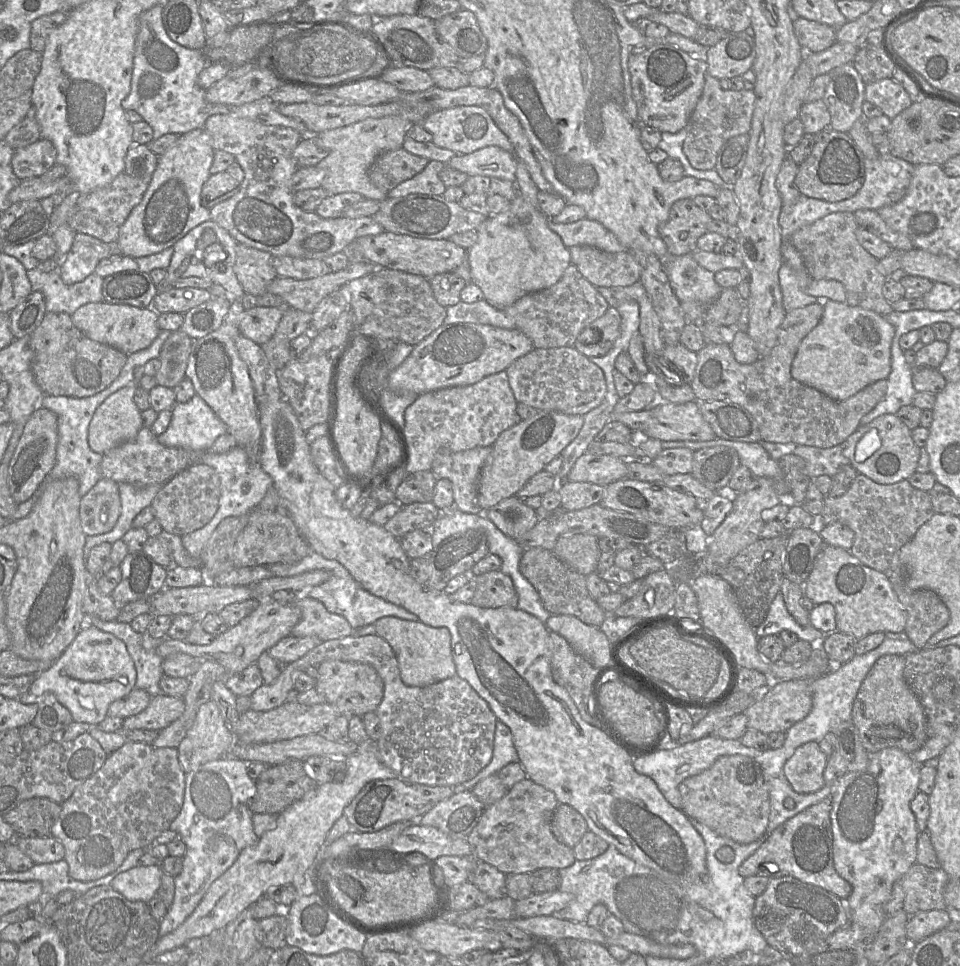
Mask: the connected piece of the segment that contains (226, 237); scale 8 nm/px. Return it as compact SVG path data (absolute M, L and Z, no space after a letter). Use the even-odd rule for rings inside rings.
M211 219L196 226L174 244L171 262L166 270L167 275L163 284L159 286L159 291L173 288L173 285L181 278L195 276L209 279L213 284L221 285L227 291L227 298L231 297L233 303L239 303L238 311L243 311L251 306L279 306L283 308L285 303L274 294L265 292L262 295L251 296L244 292L234 272L236 244L238 243L229 232ZM203 253L211 256L208 264L201 262Z

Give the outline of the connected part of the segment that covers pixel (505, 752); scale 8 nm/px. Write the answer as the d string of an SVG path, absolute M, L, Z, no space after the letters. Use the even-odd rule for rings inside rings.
M497 720L494 735L493 754L490 763L473 779L452 788L455 789L455 793L461 791L472 791L475 785L481 780L490 775L498 774L498 772L507 764L518 761L518 753L514 747L510 729L505 724Z

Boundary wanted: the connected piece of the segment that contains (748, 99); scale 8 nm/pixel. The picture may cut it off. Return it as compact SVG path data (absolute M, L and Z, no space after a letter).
M706 73L703 92L686 126L687 136L683 142L683 152L695 169L714 169L724 143L732 137L749 133L754 104L755 94L752 90L724 90L717 78Z

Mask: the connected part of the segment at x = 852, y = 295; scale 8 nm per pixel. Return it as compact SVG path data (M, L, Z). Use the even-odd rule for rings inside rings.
M835 212L798 229L790 237L790 242L802 255L807 271L813 279L836 280L844 285L848 305L871 310L880 315L889 314L893 310L883 295L883 286L887 278L879 271L879 260L859 244L855 234L858 227L854 213Z

